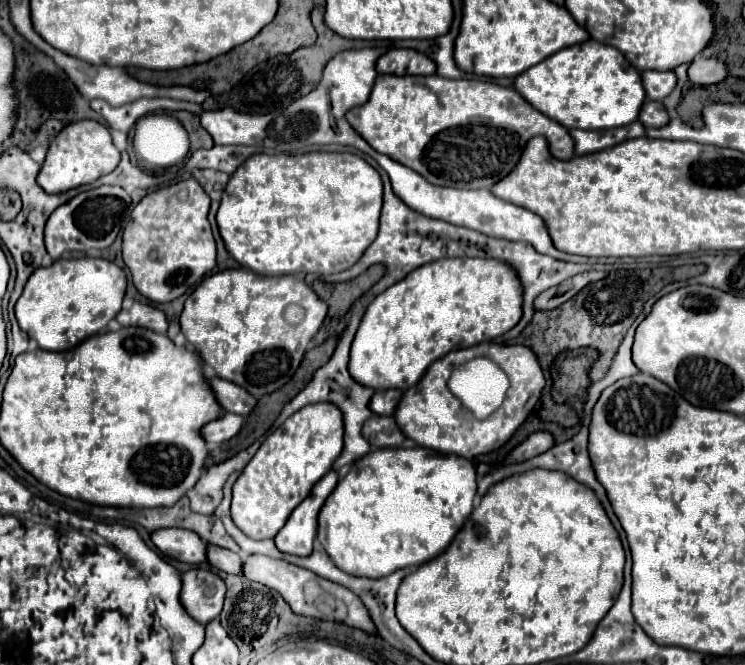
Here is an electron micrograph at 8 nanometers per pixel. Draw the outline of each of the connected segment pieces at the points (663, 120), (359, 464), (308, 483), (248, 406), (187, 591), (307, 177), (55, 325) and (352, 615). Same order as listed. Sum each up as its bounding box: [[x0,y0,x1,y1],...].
[[639,100,669,128],[317,448,477,578],[231,402,343,540],[211,378,257,414],[181,568,225,624],[217,154,381,274],[15,258,125,352],[243,554,375,632]]

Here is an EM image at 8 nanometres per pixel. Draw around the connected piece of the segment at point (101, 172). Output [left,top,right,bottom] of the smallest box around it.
[39,120,121,194]

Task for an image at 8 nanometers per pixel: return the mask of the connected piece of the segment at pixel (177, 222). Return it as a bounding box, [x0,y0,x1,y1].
[123,178,217,302]

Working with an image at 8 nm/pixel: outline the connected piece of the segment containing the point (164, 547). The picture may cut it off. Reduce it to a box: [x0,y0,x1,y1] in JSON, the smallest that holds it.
[151,528,203,564]

